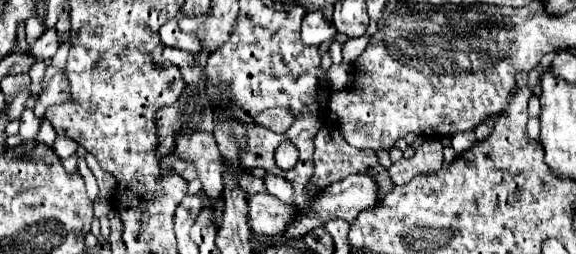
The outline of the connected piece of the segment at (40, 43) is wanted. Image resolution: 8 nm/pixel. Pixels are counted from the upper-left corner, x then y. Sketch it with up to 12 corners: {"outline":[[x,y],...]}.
{"outline":[[57,30],[45,32],[31,46],[41,62],[59,50]]}

